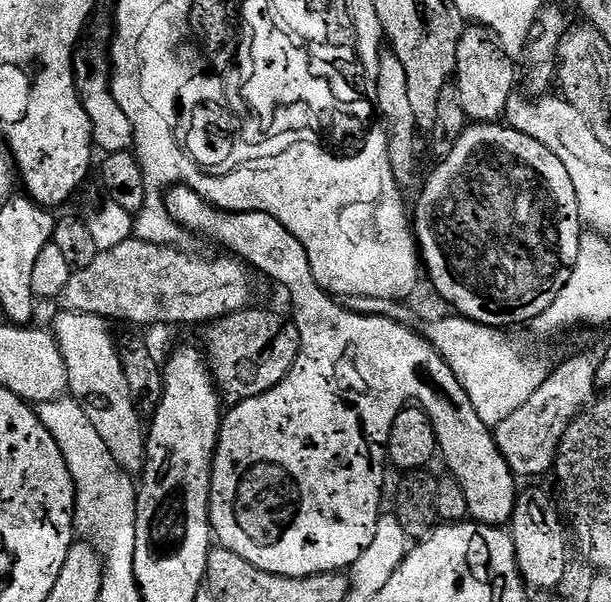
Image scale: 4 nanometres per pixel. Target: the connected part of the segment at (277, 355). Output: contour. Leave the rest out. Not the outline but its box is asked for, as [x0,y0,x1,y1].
[204,306,302,405]

